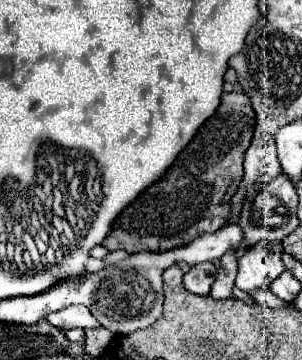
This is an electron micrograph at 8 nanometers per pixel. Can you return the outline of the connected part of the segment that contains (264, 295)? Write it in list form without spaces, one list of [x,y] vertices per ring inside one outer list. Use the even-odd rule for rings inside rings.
[[[262,288],[258,290],[258,292],[254,292],[254,294],[250,294],[256,302],[260,302],[260,304],[264,304],[264,306],[272,306],[272,308],[280,308],[280,306],[284,306],[286,302],[284,300],[280,300],[278,296],[274,296],[272,292],[270,292],[270,288],[266,288],[266,292],[262,292]]]

